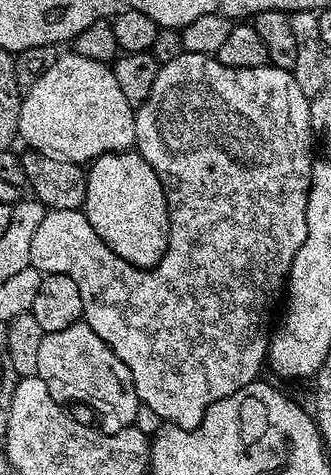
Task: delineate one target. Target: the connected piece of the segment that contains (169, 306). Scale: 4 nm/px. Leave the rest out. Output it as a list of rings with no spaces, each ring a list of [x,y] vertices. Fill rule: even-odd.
[[[183,53],[178,55],[178,59],[170,59],[170,63],[161,65],[158,71],[158,79],[154,79],[154,87],[150,87],[150,95],[135,110],[136,115],[136,144],[135,152],[142,154],[146,159],[146,163],[150,163],[150,167],[154,167],[154,171],[158,175],[158,179],[162,183],[164,193],[168,196],[168,246],[162,255],[162,259],[150,269],[140,269],[137,265],[126,263],[126,259],[122,259],[118,255],[114,255],[114,251],[110,251],[110,247],[106,247],[102,243],[102,239],[98,239],[98,235],[94,231],[94,227],[90,227],[90,223],[86,219],[86,215],[79,209],[71,209],[70,211],[58,211],[57,209],[45,212],[42,223],[38,223],[38,231],[34,231],[34,239],[30,242],[30,266],[38,270],[41,275],[45,273],[61,273],[62,275],[70,275],[70,279],[74,279],[74,284],[78,286],[78,292],[82,295],[82,307],[84,308],[83,322],[91,327],[98,335],[98,339],[102,339],[102,343],[106,343],[110,347],[110,351],[114,351],[114,355],[118,355],[118,359],[122,359],[122,363],[126,363],[126,367],[130,367],[130,375],[134,379],[134,387],[138,391],[138,399],[141,406],[145,410],[148,409],[156,417],[161,417],[161,422],[177,425],[179,429],[193,429],[202,423],[204,412],[206,412],[214,402],[218,399],[226,399],[226,395],[234,395],[234,391],[242,391],[242,387],[251,385],[253,381],[261,376],[260,368],[265,368],[266,358],[268,356],[268,342],[270,340],[270,328],[268,324],[272,321],[272,312],[276,309],[276,300],[281,300],[282,294],[285,292],[288,283],[288,272],[294,263],[294,255],[298,255],[298,247],[302,247],[302,243],[306,243],[306,203],[308,202],[308,192],[312,186],[312,163],[314,154],[312,154],[312,129],[314,133],[314,122],[312,120],[312,107],[310,98],[302,91],[302,87],[298,87],[296,76],[287,69],[278,69],[275,65],[269,63],[262,67],[250,67],[249,69],[239,69],[238,67],[226,67],[222,62],[217,61],[212,55],[194,55],[193,53]]]

